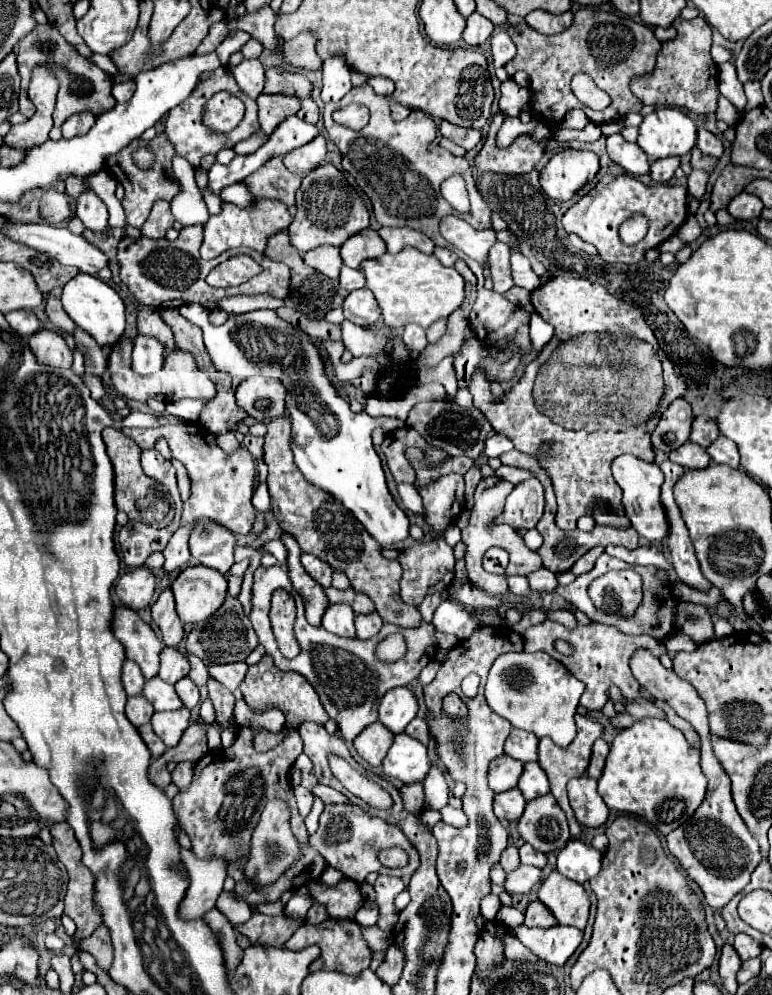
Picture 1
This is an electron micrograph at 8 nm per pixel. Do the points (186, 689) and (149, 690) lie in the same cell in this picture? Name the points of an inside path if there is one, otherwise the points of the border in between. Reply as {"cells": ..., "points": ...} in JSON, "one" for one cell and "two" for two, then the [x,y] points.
{"cells":"two","points":[[174,685],[175,691],[177,692],[177,695],[179,696],[179,699],[183,702],[184,706]]}

